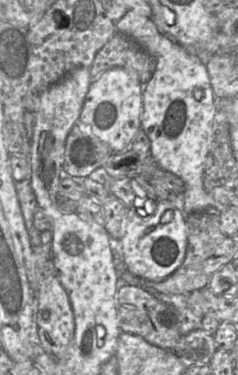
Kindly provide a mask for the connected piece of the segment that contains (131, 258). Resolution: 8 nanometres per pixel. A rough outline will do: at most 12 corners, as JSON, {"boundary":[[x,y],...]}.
{"boundary":[[172,201],[127,208],[130,274],[164,280],[185,258],[186,215]]}

